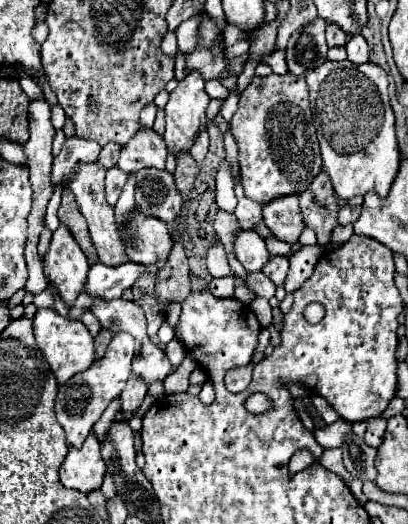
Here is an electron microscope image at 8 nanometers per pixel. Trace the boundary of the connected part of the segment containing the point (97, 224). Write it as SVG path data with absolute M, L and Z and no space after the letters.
M95 161L93 165L81 163L77 167L77 173L73 173L71 181L67 183L67 189L71 189L73 195L77 197L79 211L85 215L85 219L89 223L89 233L91 233L91 239L93 239L93 245L97 249L97 255L99 255L101 263L105 263L105 265L119 265L119 263L125 263L129 259L125 255L125 247L123 247L123 243L119 239L119 233L117 233L113 207L105 201L105 187L103 187L105 171L107 169L99 161Z

